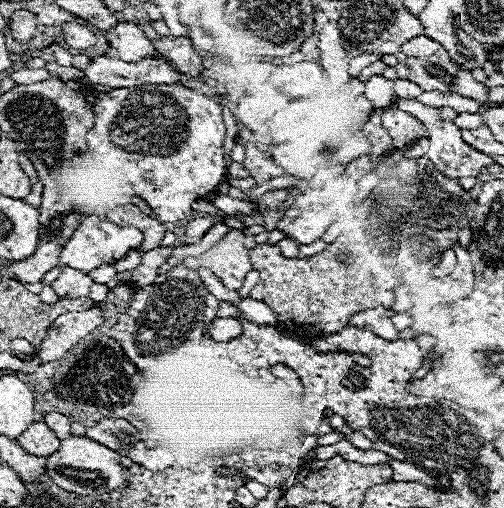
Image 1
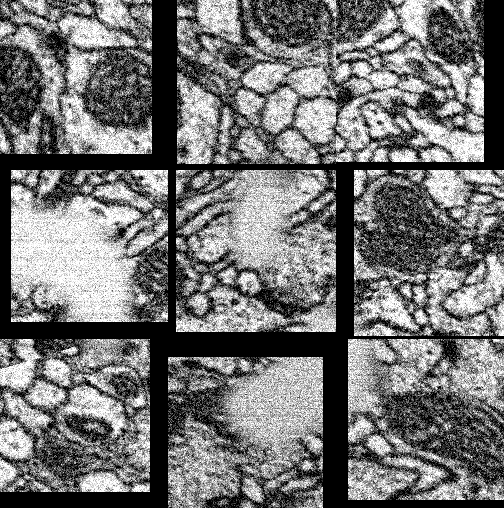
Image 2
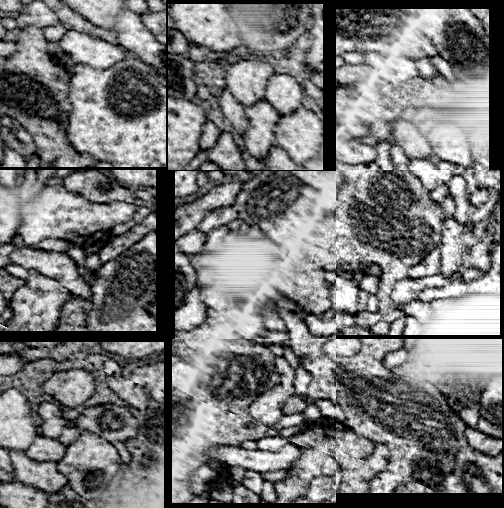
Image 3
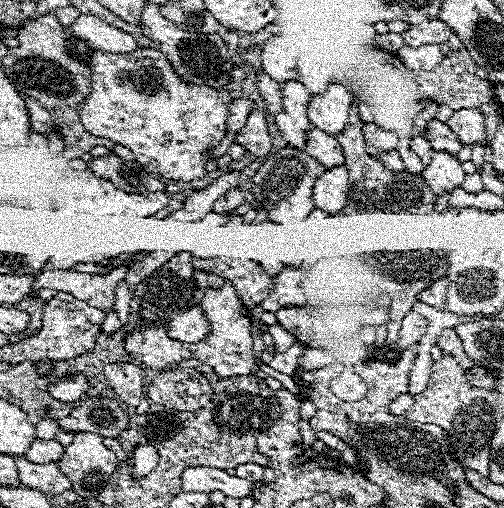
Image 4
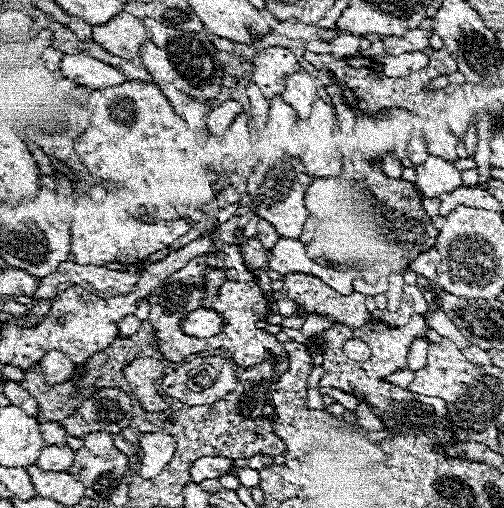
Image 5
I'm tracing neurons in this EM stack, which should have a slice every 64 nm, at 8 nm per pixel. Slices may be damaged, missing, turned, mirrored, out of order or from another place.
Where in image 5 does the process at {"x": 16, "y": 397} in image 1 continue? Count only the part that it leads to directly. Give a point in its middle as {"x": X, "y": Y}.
{"x": 17, "y": 441}

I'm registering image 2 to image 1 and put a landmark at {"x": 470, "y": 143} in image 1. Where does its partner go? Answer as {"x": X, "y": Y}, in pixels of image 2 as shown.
{"x": 467, "y": 175}

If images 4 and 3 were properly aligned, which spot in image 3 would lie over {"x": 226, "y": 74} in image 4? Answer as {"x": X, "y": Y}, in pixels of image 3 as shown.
{"x": 197, "y": 95}

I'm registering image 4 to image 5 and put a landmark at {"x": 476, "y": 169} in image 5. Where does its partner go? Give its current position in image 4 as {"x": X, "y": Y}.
{"x": 481, "y": 169}

